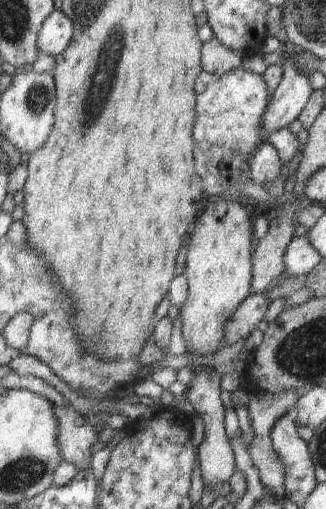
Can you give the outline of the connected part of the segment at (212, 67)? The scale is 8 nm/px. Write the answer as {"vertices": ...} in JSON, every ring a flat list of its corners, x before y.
{"vertices":[[214,36,203,43,201,48,201,64,203,70,211,74,223,74,243,66,243,56,241,54,223,46]]}

